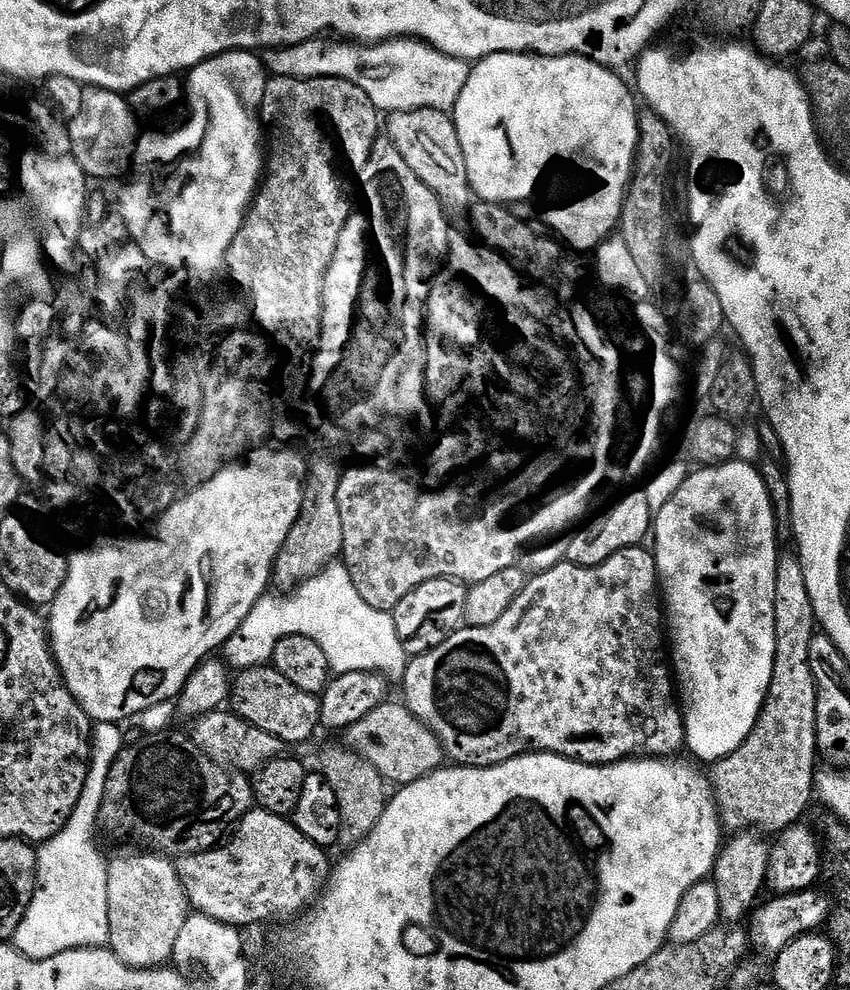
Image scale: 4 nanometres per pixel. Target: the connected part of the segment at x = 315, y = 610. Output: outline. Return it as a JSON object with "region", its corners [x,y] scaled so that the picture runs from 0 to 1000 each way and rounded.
{"region":[[[382,570],[372,581],[349,589],[347,594],[348,598],[335,602],[313,600],[299,608],[299,616],[285,624],[285,632],[275,636],[261,656],[262,666],[274,676],[312,674],[332,644],[354,642],[379,653],[379,661],[384,661],[392,680],[446,679],[456,685],[474,684],[482,664],[468,644],[468,636],[464,636],[460,618],[440,616],[421,600],[407,571]]]}

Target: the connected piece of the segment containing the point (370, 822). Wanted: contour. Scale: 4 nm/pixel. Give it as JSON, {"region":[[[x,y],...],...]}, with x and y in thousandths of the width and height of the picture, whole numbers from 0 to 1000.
{"region":[[[408,754],[400,756],[386,756],[376,764],[375,783],[388,790],[388,798],[393,800],[393,806],[398,806],[398,818],[400,819],[400,853],[407,855],[418,855],[445,834],[445,826],[449,826],[454,803],[452,804],[452,795],[454,789],[431,766],[426,766],[419,760],[413,760]]]}

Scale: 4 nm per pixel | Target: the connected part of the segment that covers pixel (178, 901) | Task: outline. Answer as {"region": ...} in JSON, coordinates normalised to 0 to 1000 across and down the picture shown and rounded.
{"region":[[[169,859],[161,865],[141,865],[127,875],[127,922],[129,923],[129,943],[127,954],[140,970],[155,978],[185,978],[202,970],[205,952],[214,943],[214,935],[224,923],[221,904],[207,881],[207,873],[196,864]]]}

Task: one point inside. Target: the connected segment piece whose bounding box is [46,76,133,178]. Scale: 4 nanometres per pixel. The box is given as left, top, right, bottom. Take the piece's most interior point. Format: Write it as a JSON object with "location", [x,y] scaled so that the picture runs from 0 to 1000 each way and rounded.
{"location":[116,122]}

